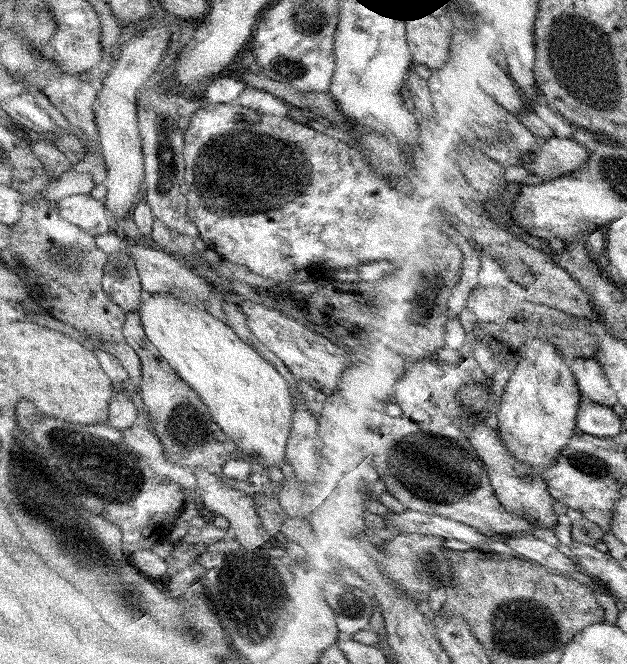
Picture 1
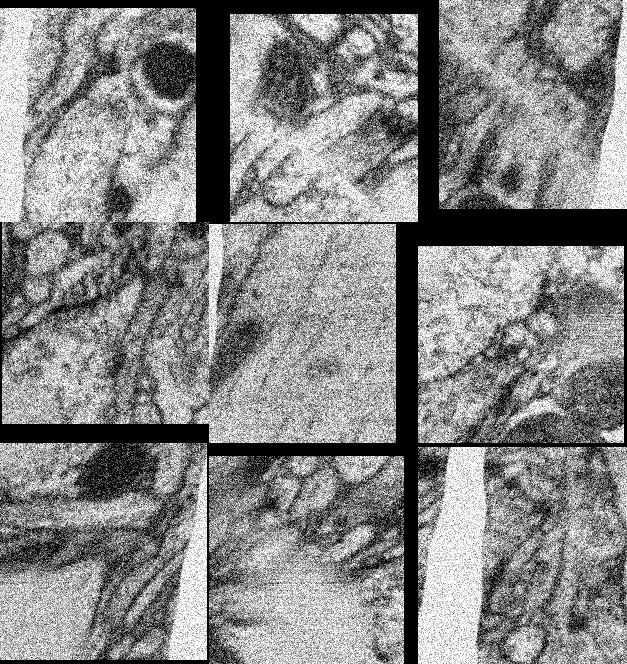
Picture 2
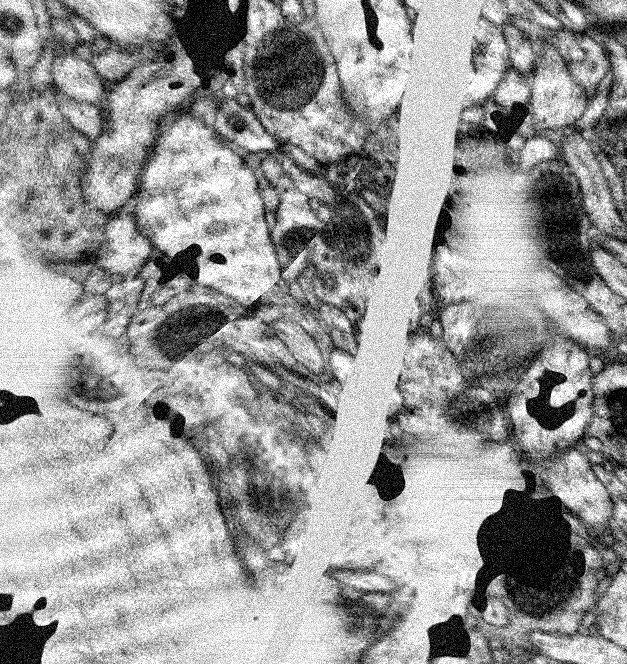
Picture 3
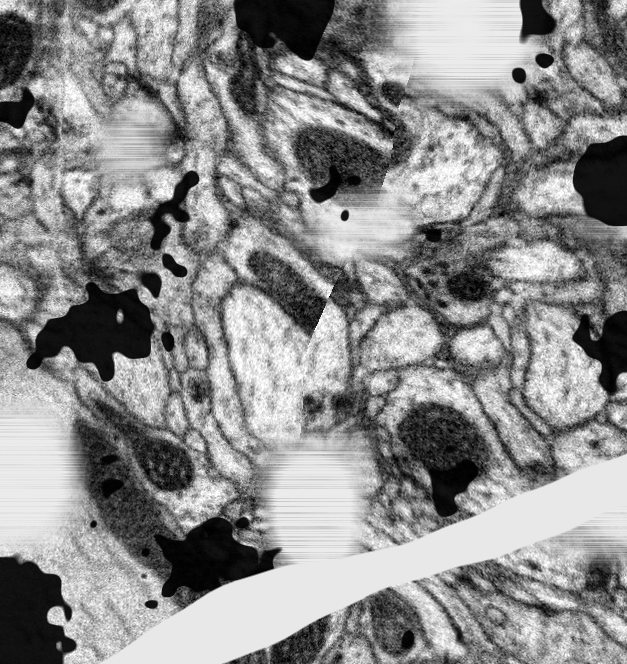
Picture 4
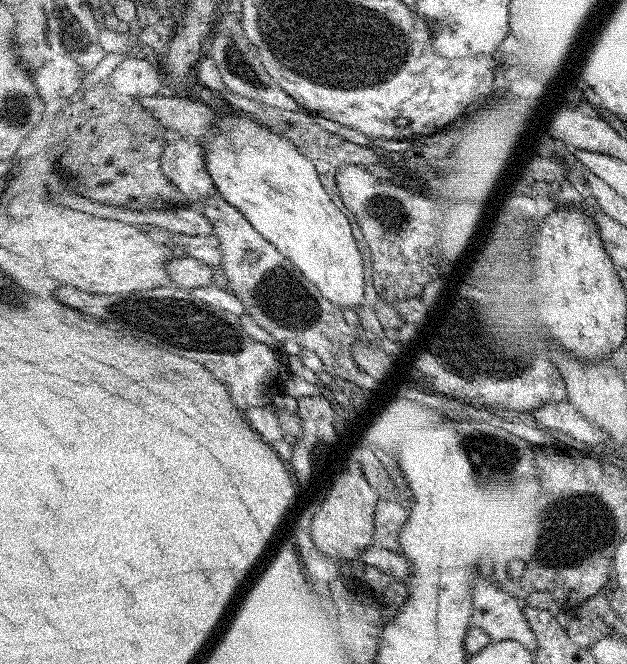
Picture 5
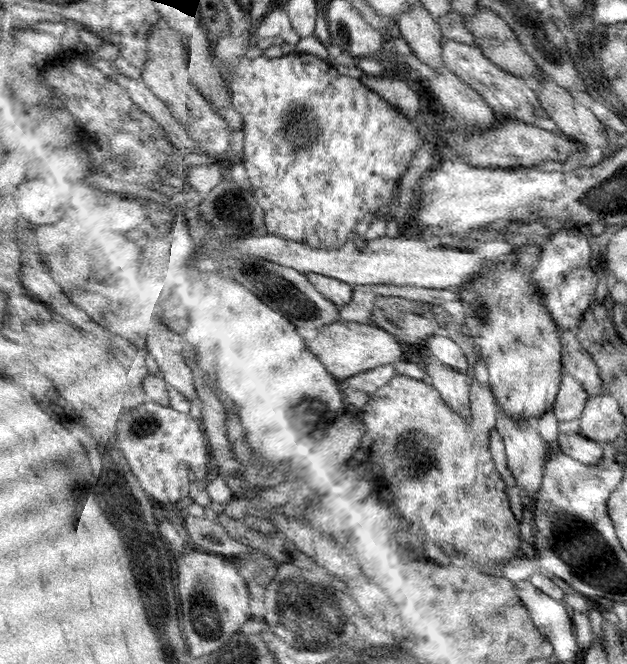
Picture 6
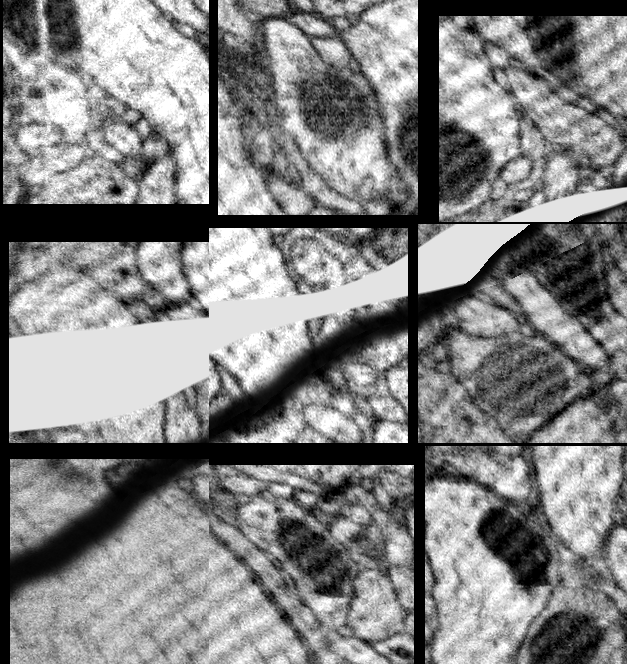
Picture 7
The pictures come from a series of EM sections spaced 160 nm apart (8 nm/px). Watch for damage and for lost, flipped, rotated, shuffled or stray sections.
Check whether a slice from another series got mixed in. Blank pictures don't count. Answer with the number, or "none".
none

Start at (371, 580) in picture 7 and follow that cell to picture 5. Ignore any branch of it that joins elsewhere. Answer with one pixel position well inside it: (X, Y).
(348, 524)

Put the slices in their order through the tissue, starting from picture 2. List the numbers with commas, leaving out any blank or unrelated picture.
2, 6, 4, 1, 5, 3, 7

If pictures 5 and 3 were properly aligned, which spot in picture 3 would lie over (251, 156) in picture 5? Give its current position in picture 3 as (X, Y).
(205, 195)

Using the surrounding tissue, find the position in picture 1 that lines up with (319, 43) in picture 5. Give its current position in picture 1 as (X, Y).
(229, 178)

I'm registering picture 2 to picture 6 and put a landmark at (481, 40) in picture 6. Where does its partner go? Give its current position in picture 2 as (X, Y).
(248, 517)

